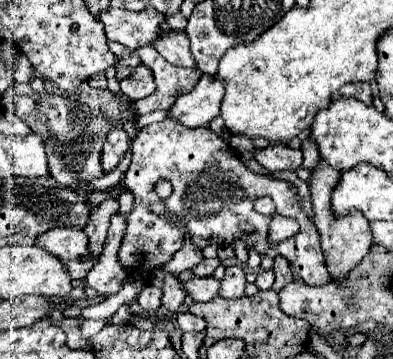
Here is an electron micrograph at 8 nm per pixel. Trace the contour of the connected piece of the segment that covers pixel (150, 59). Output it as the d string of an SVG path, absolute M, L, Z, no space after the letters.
M144 46L142 48L142 62L153 73L156 92L152 96L136 102L136 110L140 114L152 112L152 110L170 110L176 96L190 92L194 88L194 84L198 82L198 78L202 76L200 70L168 64L156 52L154 46Z

